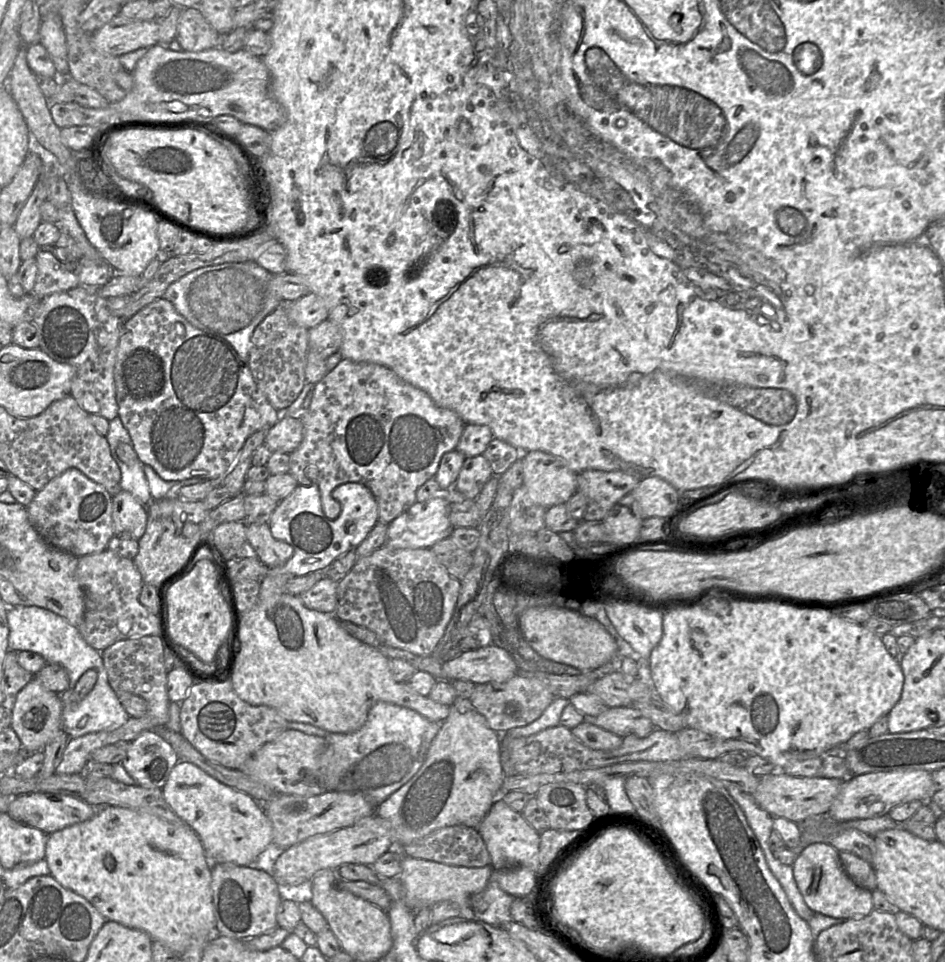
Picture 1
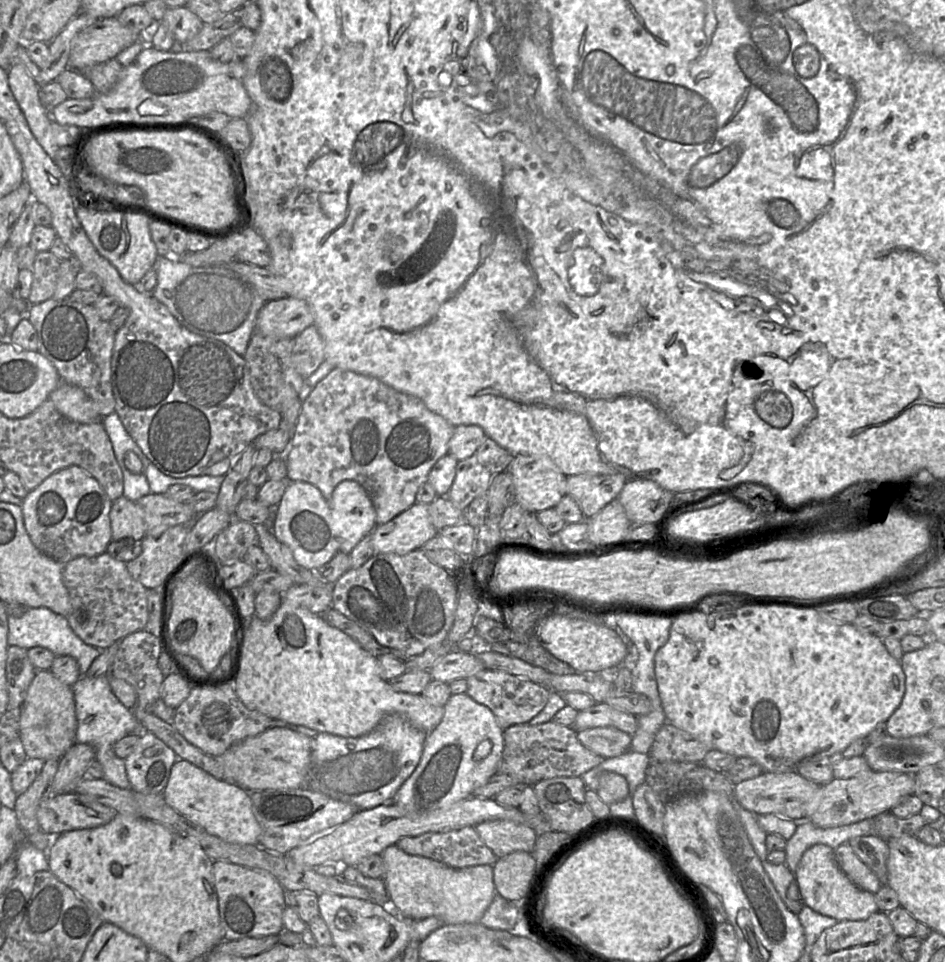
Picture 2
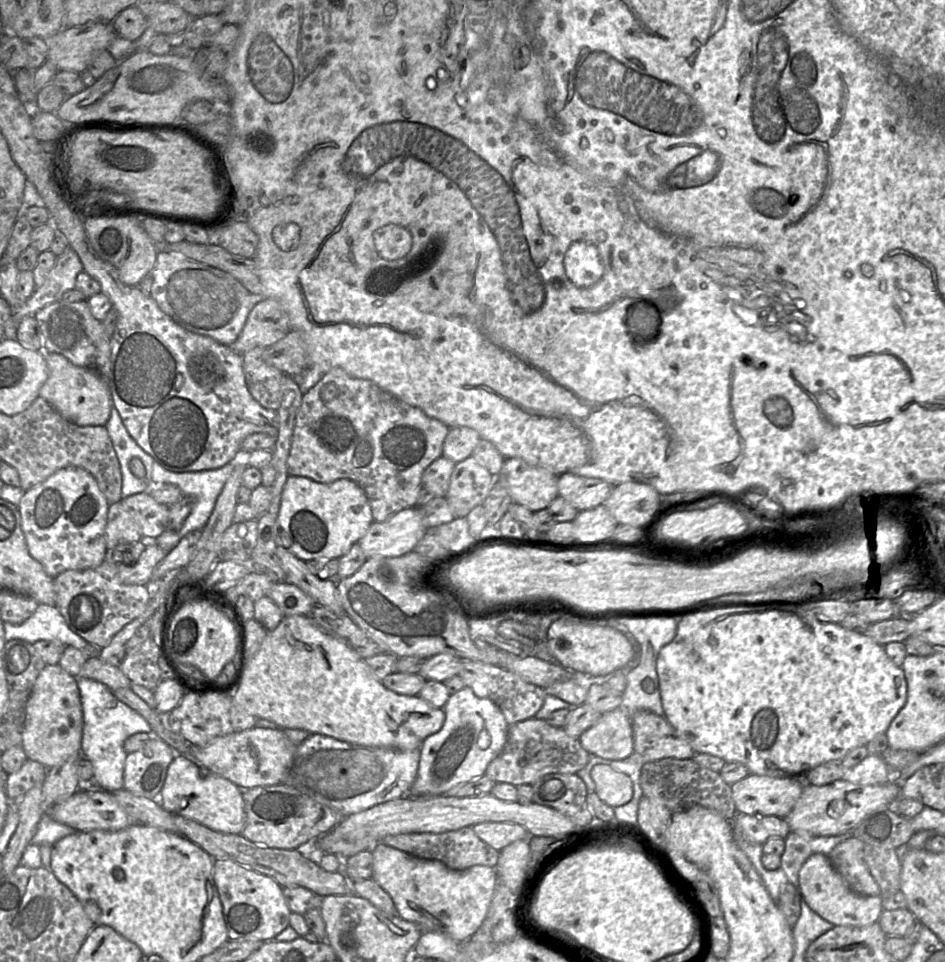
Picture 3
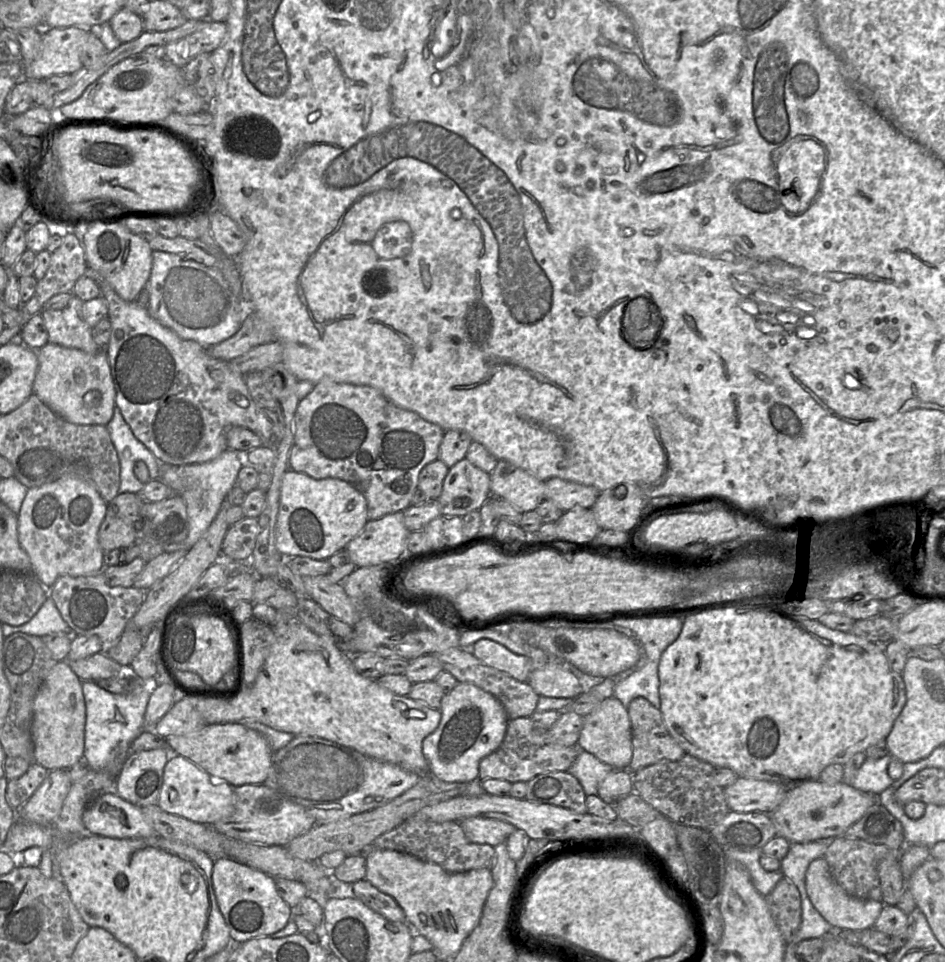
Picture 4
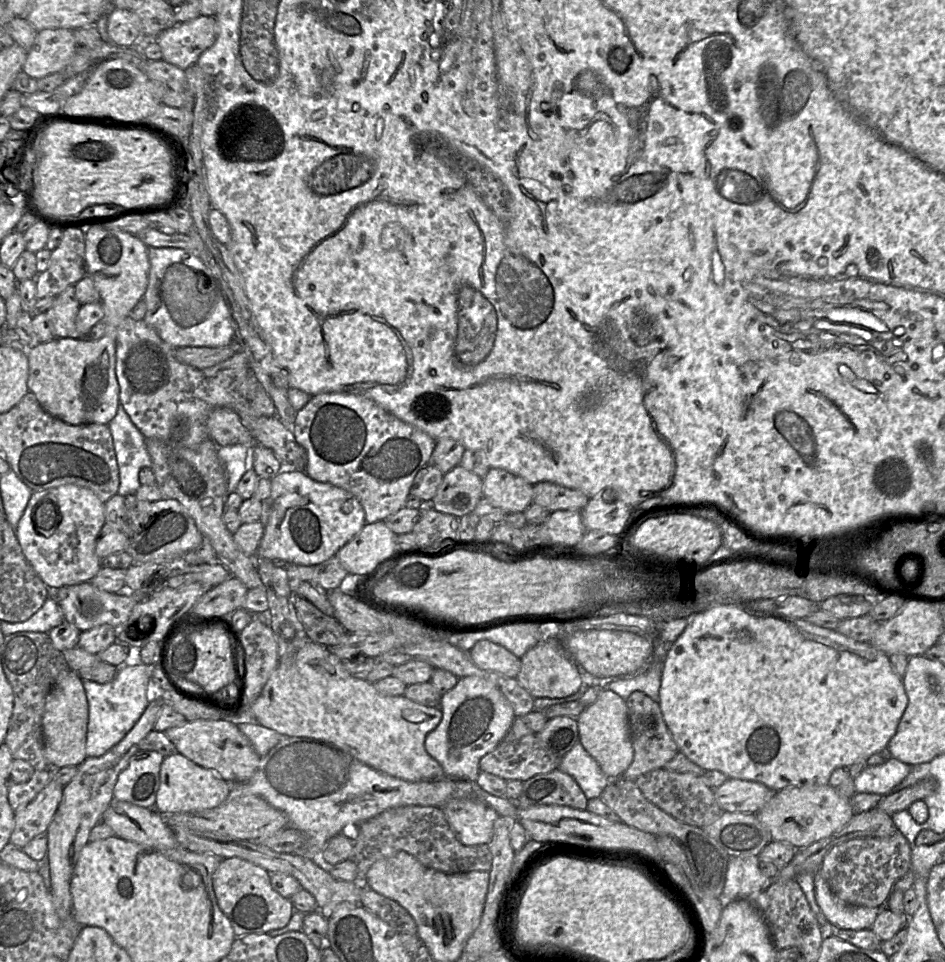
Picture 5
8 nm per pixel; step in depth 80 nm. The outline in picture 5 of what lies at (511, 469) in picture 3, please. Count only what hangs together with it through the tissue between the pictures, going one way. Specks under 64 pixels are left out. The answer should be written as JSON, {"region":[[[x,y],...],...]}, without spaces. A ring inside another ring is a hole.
{"region":[[[499,468],[488,470],[482,492],[484,499],[506,513],[523,512],[533,502],[533,485]]]}

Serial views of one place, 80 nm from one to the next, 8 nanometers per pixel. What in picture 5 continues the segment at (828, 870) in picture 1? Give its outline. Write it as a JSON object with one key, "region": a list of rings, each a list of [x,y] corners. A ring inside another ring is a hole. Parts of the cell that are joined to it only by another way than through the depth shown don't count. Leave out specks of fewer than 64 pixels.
{"region":[[[813,875],[815,899],[828,924],[847,930],[871,929],[881,907],[853,906],[838,900],[823,877]]]}

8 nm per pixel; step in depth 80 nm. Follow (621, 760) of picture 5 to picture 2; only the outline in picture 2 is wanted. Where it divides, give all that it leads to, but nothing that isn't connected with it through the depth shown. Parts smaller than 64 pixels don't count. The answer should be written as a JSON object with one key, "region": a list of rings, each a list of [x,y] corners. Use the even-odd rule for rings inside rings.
{"region":[[[595,727],[577,731],[578,740],[604,759],[617,757],[631,747],[632,736],[614,727]]]}

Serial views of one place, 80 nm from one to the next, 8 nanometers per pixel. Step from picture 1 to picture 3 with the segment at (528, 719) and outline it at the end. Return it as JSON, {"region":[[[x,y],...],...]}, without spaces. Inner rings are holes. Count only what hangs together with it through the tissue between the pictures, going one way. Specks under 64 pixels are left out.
{"region":[[[460,659],[458,676],[476,696],[494,702],[503,713],[508,725],[534,717],[542,707],[546,696],[545,688],[529,683],[507,669],[479,661]]]}

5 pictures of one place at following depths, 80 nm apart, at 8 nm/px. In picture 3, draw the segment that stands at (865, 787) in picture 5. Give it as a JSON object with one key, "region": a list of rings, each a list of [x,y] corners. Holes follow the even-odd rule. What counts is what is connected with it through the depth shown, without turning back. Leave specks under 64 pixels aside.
{"region":[[[881,755],[866,756],[856,766],[845,769],[841,779],[861,785],[883,785],[892,780]]]}

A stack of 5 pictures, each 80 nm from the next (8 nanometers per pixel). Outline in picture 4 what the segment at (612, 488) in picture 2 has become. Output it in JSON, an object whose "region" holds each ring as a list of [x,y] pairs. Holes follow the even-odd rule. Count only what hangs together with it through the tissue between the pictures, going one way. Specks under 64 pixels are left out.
{"region":[[[557,477],[545,481],[545,499],[553,501],[564,512],[574,508],[592,508],[599,494],[592,486]]]}

